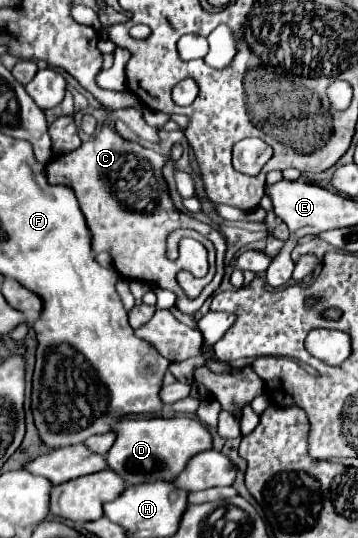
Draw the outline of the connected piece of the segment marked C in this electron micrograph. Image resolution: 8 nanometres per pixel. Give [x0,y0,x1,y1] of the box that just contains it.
[49,125,225,313]

